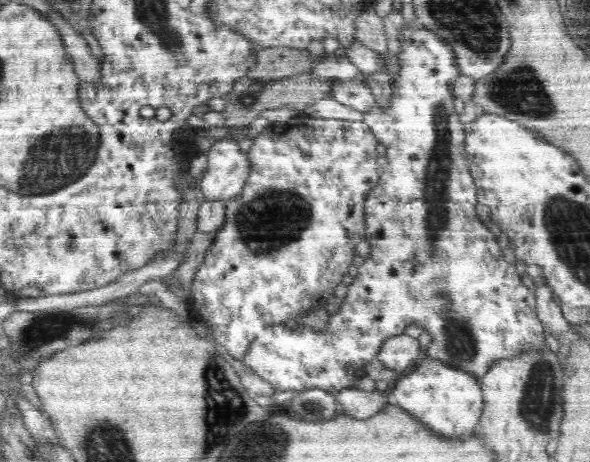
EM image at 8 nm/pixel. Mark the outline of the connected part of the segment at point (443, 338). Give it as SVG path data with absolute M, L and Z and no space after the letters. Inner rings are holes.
M421 27L421 28L418 28L418 29L415 29L415 30L413 30L413 31L412 31L412 32L410 32L410 33L408 33L408 34L407 34L407 36L406 36L406 39L405 39L405 41L404 41L404 42L403 42L403 43L402 43L402 46L401 46L401 49L400 49L400 52L399 52L399 55L398 55L398 62L399 62L399 73L398 73L398 76L397 76L397 77L396 77L396 78L395 78L395 79L394 79L394 80L393 80L393 81L392 81L392 84L391 84L391 89L392 89L392 94L391 94L391 101L390 101L390 104L389 104L389 105L388 105L388 106L387 106L387 107L386 107L386 108L385 108L385 109L382 109L382 107L378 107L378 105L376 105L376 104L375 104L375 105L374 105L374 106L373 106L373 107L372 107L372 108L371 108L371 109L370 109L370 110L367 110L367 111L366 111L366 112L365 112L365 113L363 113L363 119L362 119L362 120L363 120L363 121L364 121L364 122L365 122L365 123L366 123L366 124L367 124L367 125L368 125L368 128L369 128L369 129L370 129L370 130L371 130L371 131L372 131L372 132L373 132L373 133L374 133L374 134L375 134L375 137L376 137L376 138L377 138L377 140L378 140L378 141L379 141L379 145L380 145L380 147L381 147L381 148L382 148L382 152L383 152L383 154L384 154L384 155L385 155L385 156L386 156L386 158L387 158L387 164L386 164L386 168L384 168L384 174L383 174L383 175L382 175L382 178L380 178L380 179L379 179L379 181L378 181L378 184L377 184L377 185L376 185L376 186L375 186L375 187L374 187L374 188L372 188L372 190L371 190L371 191L370 191L370 192L369 192L369 193L368 193L368 194L367 194L367 199L366 199L366 203L365 203L365 209L366 209L366 215L365 215L365 226L366 226L366 232L365 232L365 240L366 240L366 241L368 241L368 244L369 244L369 245L370 245L370 254L369 254L369 257L368 257L368 258L367 258L367 259L365 259L365 260L364 260L364 262L363 262L363 263L362 263L362 264L360 264L360 267L359 267L359 270L358 270L358 276L357 276L357 277L356 277L356 278L354 278L354 282L352 282L352 284L351 284L351 285L350 285L350 286L348 286L348 291L347 291L347 294L346 294L346 296L345 296L345 297L344 297L344 298L343 298L343 303L342 303L342 304L341 304L341 307L340 307L340 309L339 309L339 310L338 310L338 312L336 312L336 314L334 314L334 315L333 315L333 316L332 316L332 317L330 317L330 320L329 320L329 321L328 321L328 322L327 322L327 326L326 326L326 328L324 328L324 329L322 329L322 330L320 330L320 331L318 331L318 330L315 330L315 329L308 329L308 328L306 328L306 327L300 327L300 326L297 326L297 327L295 327L295 326L294 326L294 325L293 325L293 323L281 323L281 324L278 324L278 326L272 326L272 328L270 328L270 326L268 326L268 328L266 328L266 330L264 330L264 336L260 336L260 338L258 338L258 340L254 340L254 342L253 342L253 344L252 344L252 345L251 345L251 346L250 346L250 348L248 348L248 351L247 351L247 352L246 352L246 355L245 355L245 356L244 356L244 358L243 358L243 361L244 361L244 362L245 362L245 363L246 363L246 364L247 364L247 365L248 365L248 366L249 366L249 367L250 367L250 368L251 368L251 369L252 369L252 370L253 370L253 371L254 371L254 372L255 372L255 373L256 373L256 374L257 374L257 375L258 375L258 376L260 376L260 378L263 378L263 379L264 379L264 380L265 380L265 381L266 381L266 382L269 382L269 383L270 383L270 384L271 384L271 385L272 385L272 386L273 386L273 387L274 387L274 388L275 388L275 390L276 390L276 392L278 392L278 391L279 391L279 392L284 392L284 391L285 391L285 390L299 390L299 391L303 391L303 390L306 390L306 389L307 389L307 388L323 388L323 389L324 389L324 390L327 390L327 391L328 391L328 392L331 392L331 393L334 393L334 392L335 392L335 391L339 391L339 390L342 390L342 389L345 389L345 388L348 388L348 387L352 387L352 386L353 386L353 384L354 384L354 380L355 380L355 379L356 379L356 377L357 377L357 376L360 376L360 375L361 375L361 370L362 370L362 368L363 368L363 366L364 366L364 365L365 365L365 364L366 364L366 363L367 363L367 362L370 362L370 360L372 360L372 359L374 359L374 358L376 358L376 356L377 356L377 354L378 354L378 351L380 351L380 348L381 348L381 347L382 347L382 344L383 344L383 343L384 343L384 342L385 342L385 341L386 341L386 340L388 340L388 338L390 338L390 337L391 337L391 336L396 336L396 335L399 335L399 334L402 334L402 333L403 333L403 332L404 332L404 330L406 330L406 325L407 325L407 324L417 324L417 325L422 325L422 326L423 326L423 330L424 330L424 331L427 331L427 332L428 332L428 333L430 333L430 334L431 334L431 335L432 335L432 339L433 339L433 340L432 340L432 342L431 342L431 343L430 343L430 344L429 344L429 348L428 348L428 350L427 350L427 352L426 352L426 357L430 357L430 358L436 358L436 359L438 359L438 360L440 360L440 361L442 361L442 362L444 362L444 363L448 363L448 365L450 365L450 366L452 366L452 367L454 367L454 368L456 368L456 369L460 369L460 370L462 370L462 371L464 371L464 372L466 372L466 373L470 373L470 374L472 374L472 375L474 375L474 377L476 377L476 379L478 379L478 380L482 380L482 379L483 379L483 376L484 376L484 375L485 375L485 374L486 374L486 373L487 373L487 370L488 370L488 369L489 369L489 368L490 368L490 367L491 367L491 366L492 366L492 364L494 364L494 363L495 363L495 362L496 362L496 361L499 361L499 360L500 360L500 359L510 359L510 358L514 358L514 357L515 357L515 356L516 356L516 355L519 355L519 354L520 354L520 353L523 353L523 352L524 352L524 351L529 351L529 350L544 350L544 348L548 348L548 345L547 345L547 344L546 344L546 337L544 337L544 331L543 331L543 328L542 328L542 322L541 322L541 320L540 320L540 319L539 319L539 316L538 316L538 315L537 315L537 308L536 308L536 299L535 299L535 291L534 291L534 289L533 289L533 287L531 287L531 285L530 285L530 283L529 283L529 282L528 282L528 281L525 281L525 280L523 280L523 279L522 279L522 277L521 277L521 276L520 276L520 275L519 275L519 274L518 274L518 272L517 272L517 270L516 270L516 268L515 268L515 267L514 267L514 266L511 266L511 265L510 265L510 264L509 264L509 263L508 263L508 262L507 262L507 261L506 261L506 260L505 260L505 259L504 259L504 256L503 256L503 255L502 255L502 248L500 248L500 246L499 246L499 245L498 245L498 243L497 243L497 238L496 238L496 237L495 237L495 236L494 236L494 235L493 235L493 234L492 234L492 232L490 232L490 230L489 230L489 229L488 229L488 228L486 228L486 226L485 226L485 224L484 224L484 223L482 223L482 222L480 222L480 220L479 220L479 218L478 218L478 216L477 216L477 214L476 214L476 204L477 204L477 197L478 197L478 196L477 196L477 190L476 190L476 187L475 187L475 184L474 184L474 181L473 181L473 178L472 178L472 175L471 175L471 172L470 172L470 171L469 171L469 168L468 168L468 165L467 165L467 164L468 164L468 159L467 159L467 156L466 156L466 151L465 151L465 143L466 143L466 142L465 142L465 130L464 130L464 127L463 127L463 124L462 124L462 123L460 123L460 120L459 120L459 119L458 119L458 115L459 115L459 114L458 114L458 113L456 113L456 110L455 110L455 109L454 109L454 95L452 95L452 82L454 82L454 80L456 80L456 78L458 78L458 75L459 75L459 74L460 74L460 69L458 69L458 66L456 66L456 55L454 55L454 51L452 51L452 47L450 47L450 46L448 46L448 44L446 44L446 43L445 43L445 42L444 42L444 40L442 40L442 39L440 39L440 36L438 36L438 35L436 35L436 33L435 33L435 32L432 32L432 31L430 31L430 30L428 30L428 29L425 29L425 28L424 28L424 27ZM348 365L350 365L350 366L355 366L355 367L356 367L356 368L357 368L357 370L358 370L358 371L359 371L359 375L356 375L356 374L354 374L354 375L349 375L349 374L348 374L348 373L347 373L347 372L346 372L346 366L348 366Z

